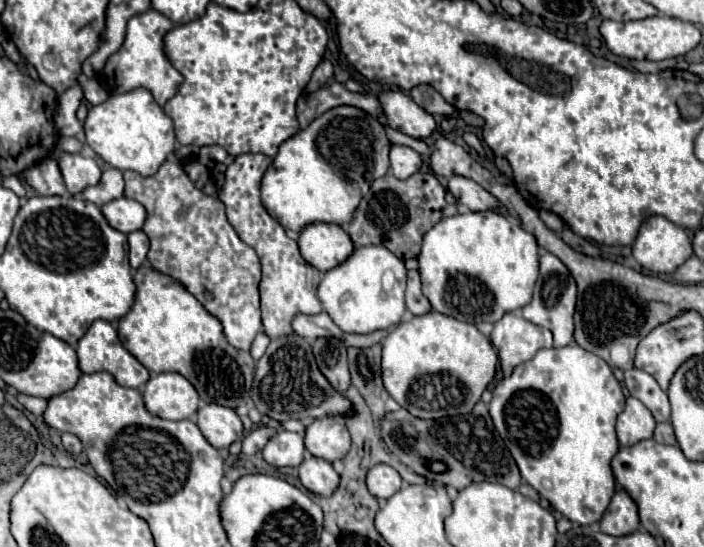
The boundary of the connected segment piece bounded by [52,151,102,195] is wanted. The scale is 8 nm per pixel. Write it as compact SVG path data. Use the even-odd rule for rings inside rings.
M54 151L52 157L58 159L66 189L72 195L82 193L86 187L92 187L92 185L96 185L100 181L102 169L98 167L98 163L94 159L84 157L84 155L60 153L60 151Z

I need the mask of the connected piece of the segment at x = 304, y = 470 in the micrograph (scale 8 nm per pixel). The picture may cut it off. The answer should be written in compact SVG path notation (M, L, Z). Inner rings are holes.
M308 455L304 463L298 467L298 473L300 473L302 485L308 491L322 497L330 497L340 485L340 475L334 471L332 463L328 463L326 459Z

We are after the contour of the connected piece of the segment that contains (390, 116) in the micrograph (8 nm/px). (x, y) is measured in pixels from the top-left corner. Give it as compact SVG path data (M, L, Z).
M386 91L380 97L388 125L410 137L426 139L436 131L436 121L430 113L414 103L414 99L404 91Z

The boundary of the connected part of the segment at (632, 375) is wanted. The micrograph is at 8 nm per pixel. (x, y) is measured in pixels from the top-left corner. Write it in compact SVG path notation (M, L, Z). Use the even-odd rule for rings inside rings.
M630 369L624 373L626 375L626 387L632 397L640 399L654 415L658 423L670 421L670 401L668 395L660 389L660 385L654 381L652 375L640 369Z

